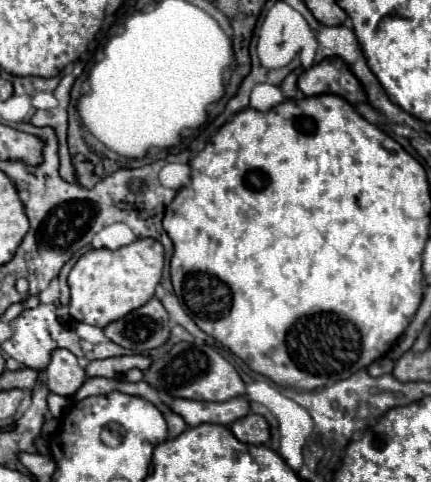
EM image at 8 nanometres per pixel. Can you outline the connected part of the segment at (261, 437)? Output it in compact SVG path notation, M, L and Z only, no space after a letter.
M245 415L231 425L233 435L249 445L263 445L269 441L269 425L261 415Z

